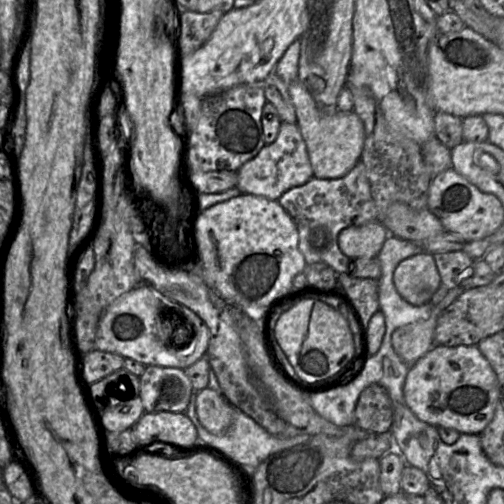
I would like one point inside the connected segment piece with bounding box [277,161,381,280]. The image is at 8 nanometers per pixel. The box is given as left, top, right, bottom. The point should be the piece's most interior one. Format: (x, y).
(321, 208)

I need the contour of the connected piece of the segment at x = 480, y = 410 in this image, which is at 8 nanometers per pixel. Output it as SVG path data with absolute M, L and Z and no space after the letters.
M434 345L409 369L403 386L403 396L407 406L419 420L435 427L455 429L460 434L479 435L494 416L500 400L500 389L494 370L477 345Z

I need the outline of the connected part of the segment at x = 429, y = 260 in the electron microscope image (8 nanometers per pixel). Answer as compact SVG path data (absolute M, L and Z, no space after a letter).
M423 251L402 260L393 273L400 296L414 306L429 303L441 286L441 278L432 253Z

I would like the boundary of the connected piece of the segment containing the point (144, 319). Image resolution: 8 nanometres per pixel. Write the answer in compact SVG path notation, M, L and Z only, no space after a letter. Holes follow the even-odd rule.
M137 285L102 313L95 334L95 349L134 359L145 366L186 369L206 354L211 333L195 312L176 303L149 285ZM180 321L186 326L182 327Z

